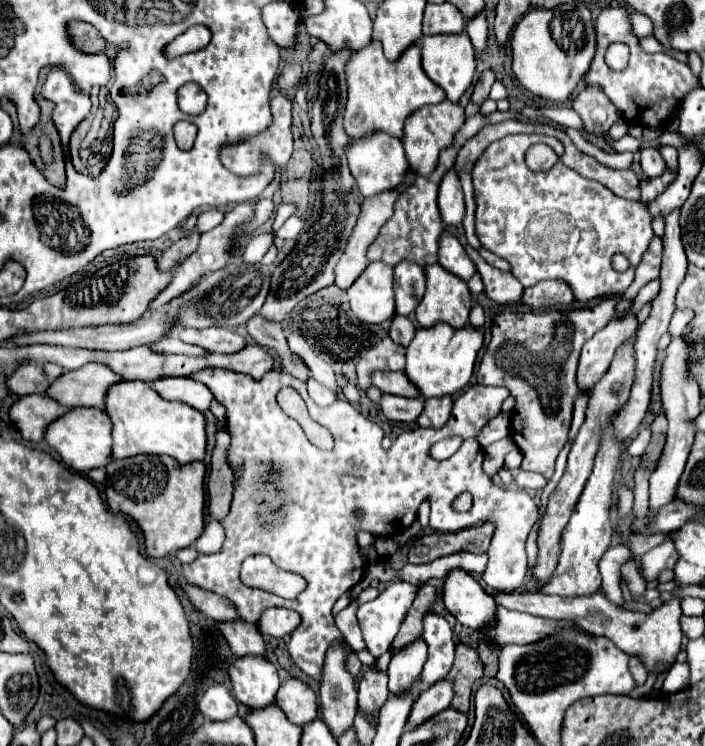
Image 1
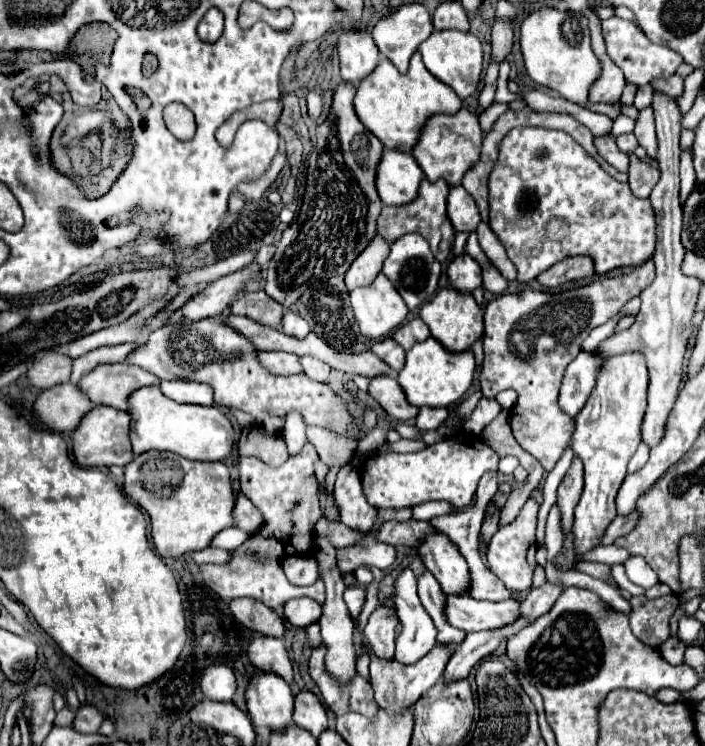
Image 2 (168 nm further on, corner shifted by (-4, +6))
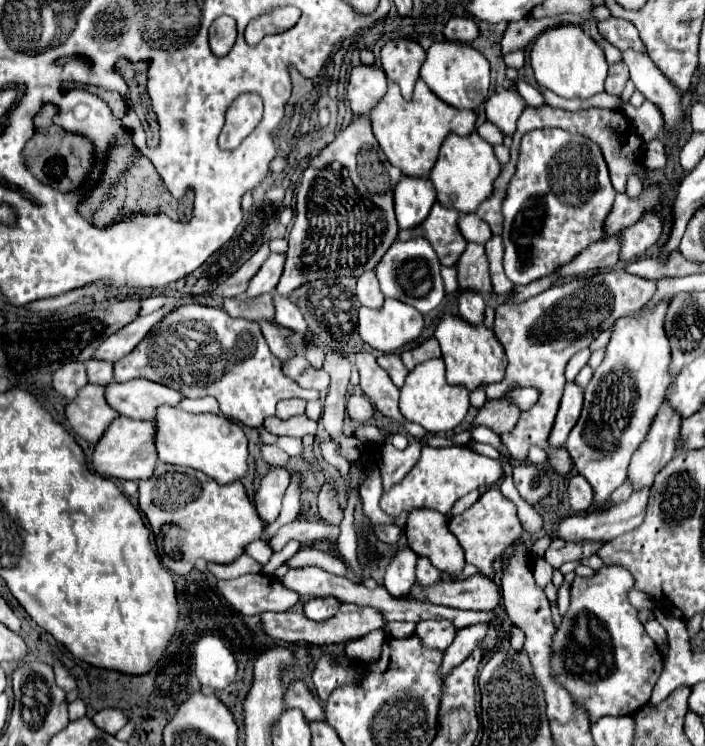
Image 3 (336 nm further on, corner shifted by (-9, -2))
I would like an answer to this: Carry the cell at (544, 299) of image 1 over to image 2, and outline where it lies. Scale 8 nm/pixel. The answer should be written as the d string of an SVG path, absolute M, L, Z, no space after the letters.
M565 258L563 262L557 262L543 274L539 274L539 284L547 288L555 288L579 278L593 276L595 270L591 270L591 258Z

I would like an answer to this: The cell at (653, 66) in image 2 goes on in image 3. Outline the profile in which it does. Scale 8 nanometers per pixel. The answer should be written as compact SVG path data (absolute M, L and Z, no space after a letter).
M614 16L608 18L608 20L602 20L602 22L598 22L598 32L604 40L608 40L620 52L634 50L634 52L646 54L646 48L644 48L644 42L638 36L638 30L626 20L620 20L620 18L614 18Z

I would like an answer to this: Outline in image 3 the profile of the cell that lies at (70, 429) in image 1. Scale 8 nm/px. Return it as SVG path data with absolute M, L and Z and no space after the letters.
M118 416L114 422L110 422L104 436L94 446L92 470L98 472L100 476L118 478L118 480L150 478L156 464L156 450L152 446L152 430L154 430L154 422L128 420L124 416Z

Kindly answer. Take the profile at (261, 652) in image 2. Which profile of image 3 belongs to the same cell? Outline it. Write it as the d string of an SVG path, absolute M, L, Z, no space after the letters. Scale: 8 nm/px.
M294 680L286 686L284 702L286 702L288 708L300 708L308 722L324 720L324 710L320 706L320 702L310 694L304 680Z

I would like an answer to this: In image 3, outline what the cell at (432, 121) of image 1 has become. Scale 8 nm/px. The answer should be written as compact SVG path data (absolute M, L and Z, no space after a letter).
M474 130L466 136L448 134L442 142L438 160L430 170L430 180L436 188L438 202L442 206L452 206L462 214L474 212L480 202L484 202L492 194L492 182L500 174L500 162L494 156L492 146Z

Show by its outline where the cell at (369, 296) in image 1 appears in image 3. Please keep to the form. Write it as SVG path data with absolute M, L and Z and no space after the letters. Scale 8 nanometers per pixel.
M386 298L380 308L358 310L358 334L378 352L396 352L420 336L424 318L418 310L394 298Z

